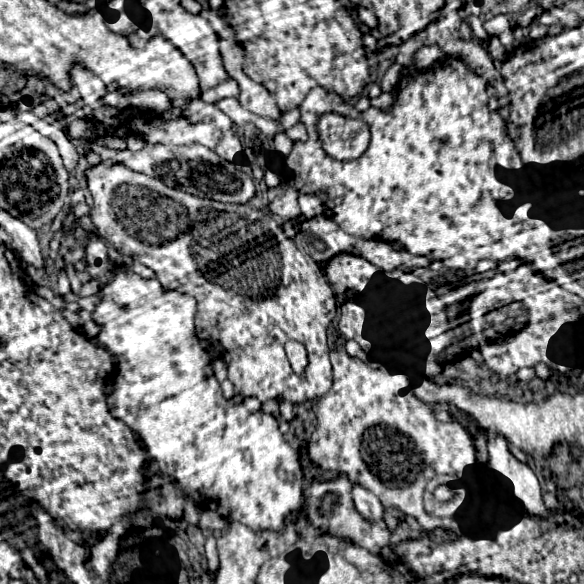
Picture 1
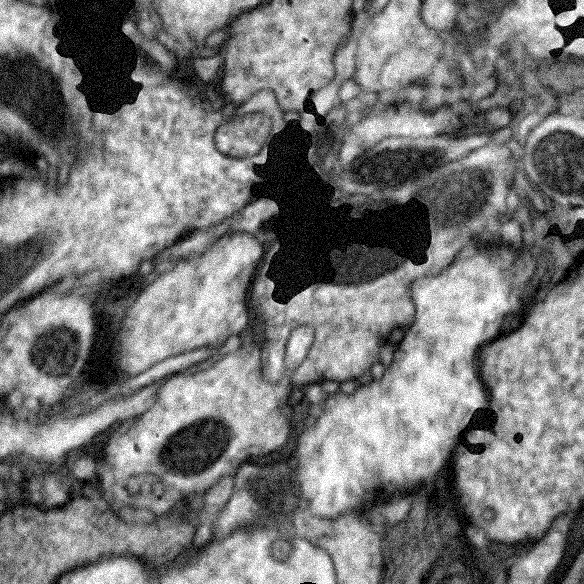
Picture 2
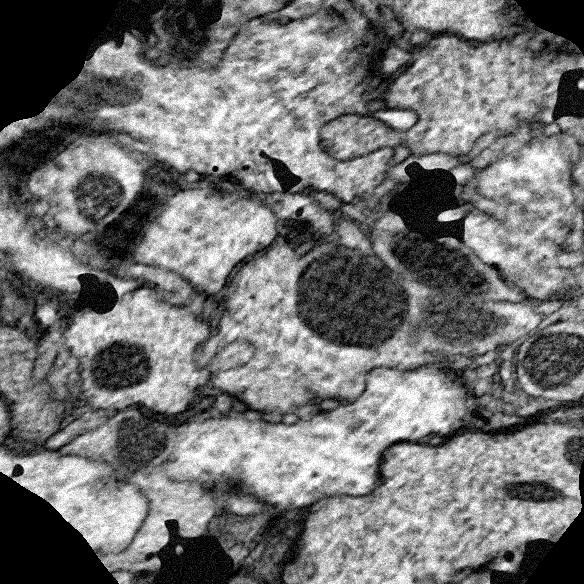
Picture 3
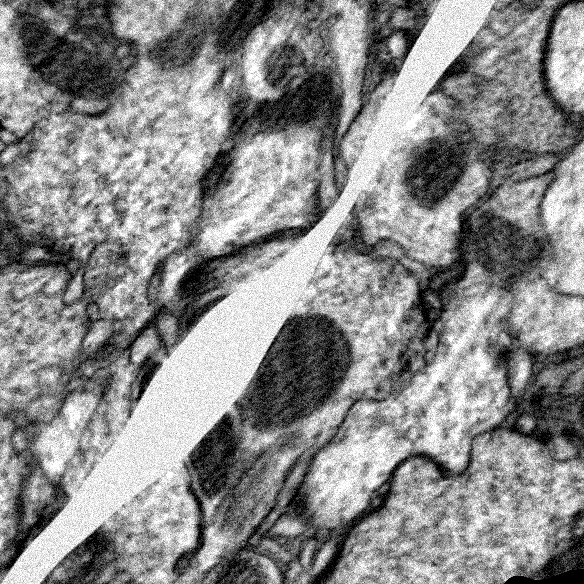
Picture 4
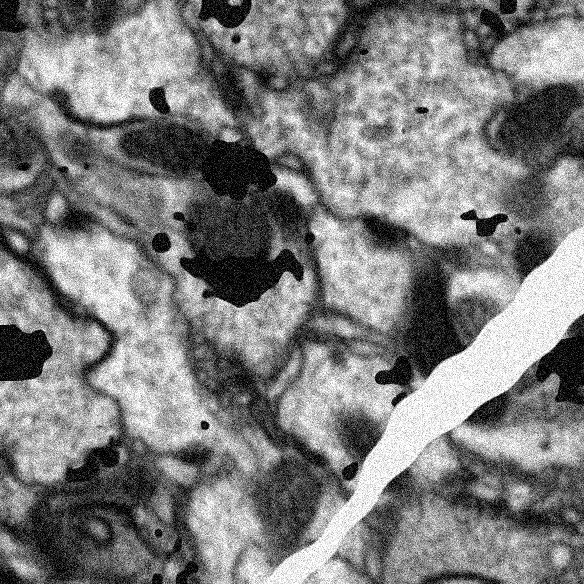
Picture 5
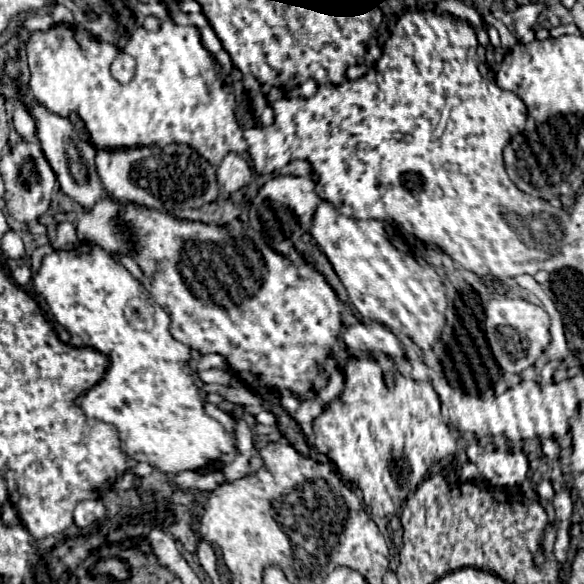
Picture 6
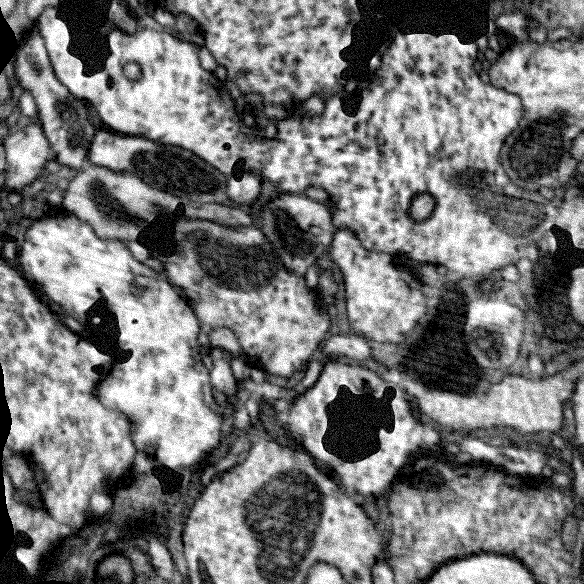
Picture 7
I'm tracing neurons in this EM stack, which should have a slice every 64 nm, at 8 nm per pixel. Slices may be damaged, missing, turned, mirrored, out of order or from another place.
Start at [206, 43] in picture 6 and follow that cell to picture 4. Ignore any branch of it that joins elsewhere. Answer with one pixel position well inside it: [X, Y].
[45, 407]

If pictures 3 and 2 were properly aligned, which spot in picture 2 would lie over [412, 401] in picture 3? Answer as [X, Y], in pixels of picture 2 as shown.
[468, 295]

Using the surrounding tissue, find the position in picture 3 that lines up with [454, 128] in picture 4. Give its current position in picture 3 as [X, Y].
[85, 361]

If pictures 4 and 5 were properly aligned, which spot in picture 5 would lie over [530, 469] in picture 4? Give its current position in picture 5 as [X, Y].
[72, 440]

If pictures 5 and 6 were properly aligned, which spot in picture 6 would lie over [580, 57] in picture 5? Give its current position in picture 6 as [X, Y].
[583, 76]

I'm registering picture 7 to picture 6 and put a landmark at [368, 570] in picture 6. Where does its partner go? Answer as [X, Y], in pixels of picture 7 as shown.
[352, 556]

